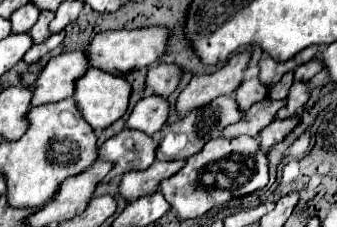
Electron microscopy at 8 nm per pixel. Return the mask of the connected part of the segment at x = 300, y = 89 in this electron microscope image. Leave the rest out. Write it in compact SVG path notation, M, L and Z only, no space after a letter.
M294 82L290 92L288 92L288 98L286 98L286 106L278 110L276 118L282 120L282 118L290 118L290 116L296 116L298 110L302 110L302 106L306 104L310 92L308 92L308 84L304 82Z

